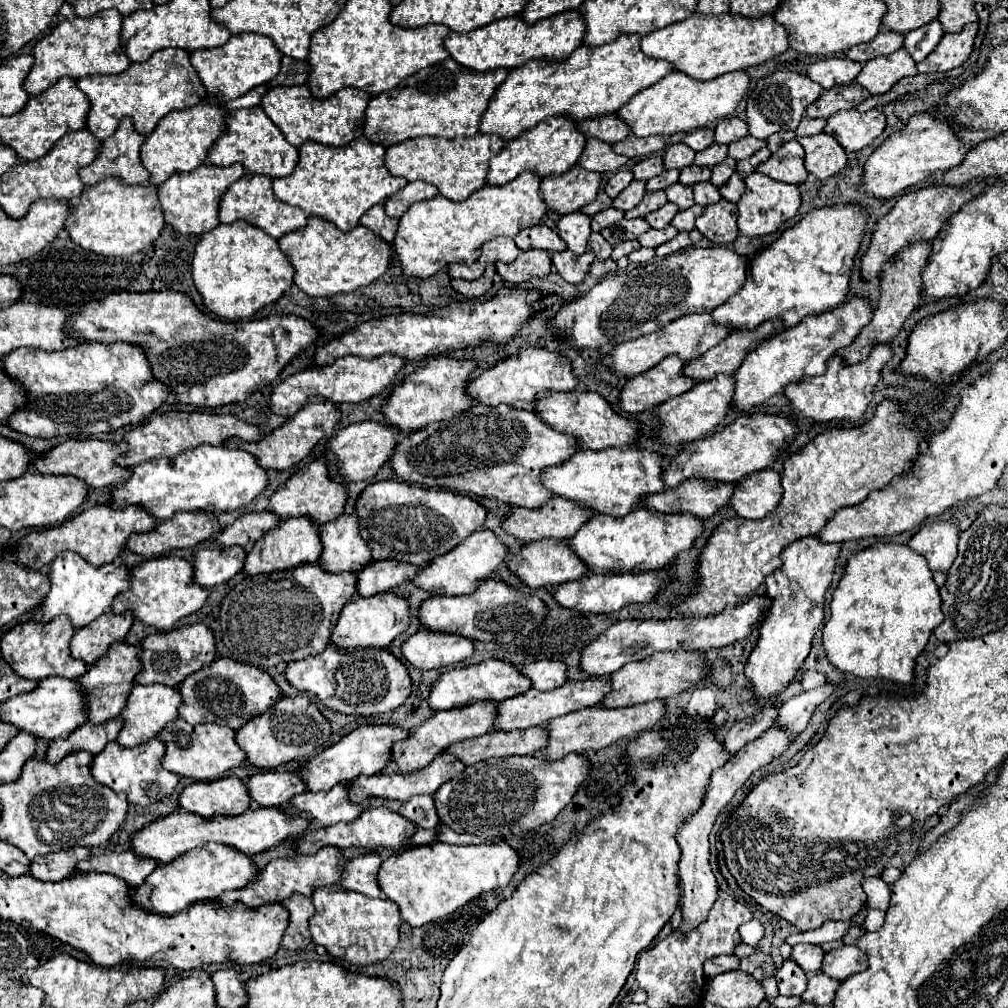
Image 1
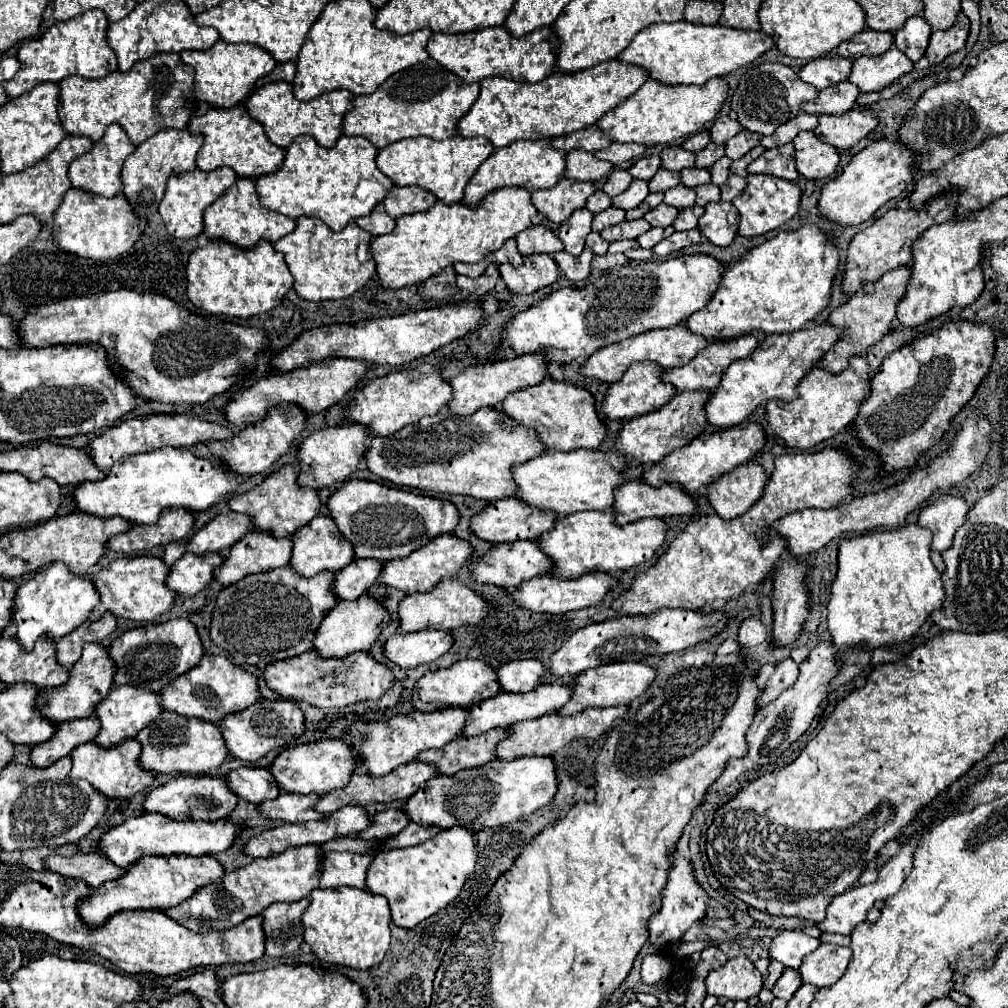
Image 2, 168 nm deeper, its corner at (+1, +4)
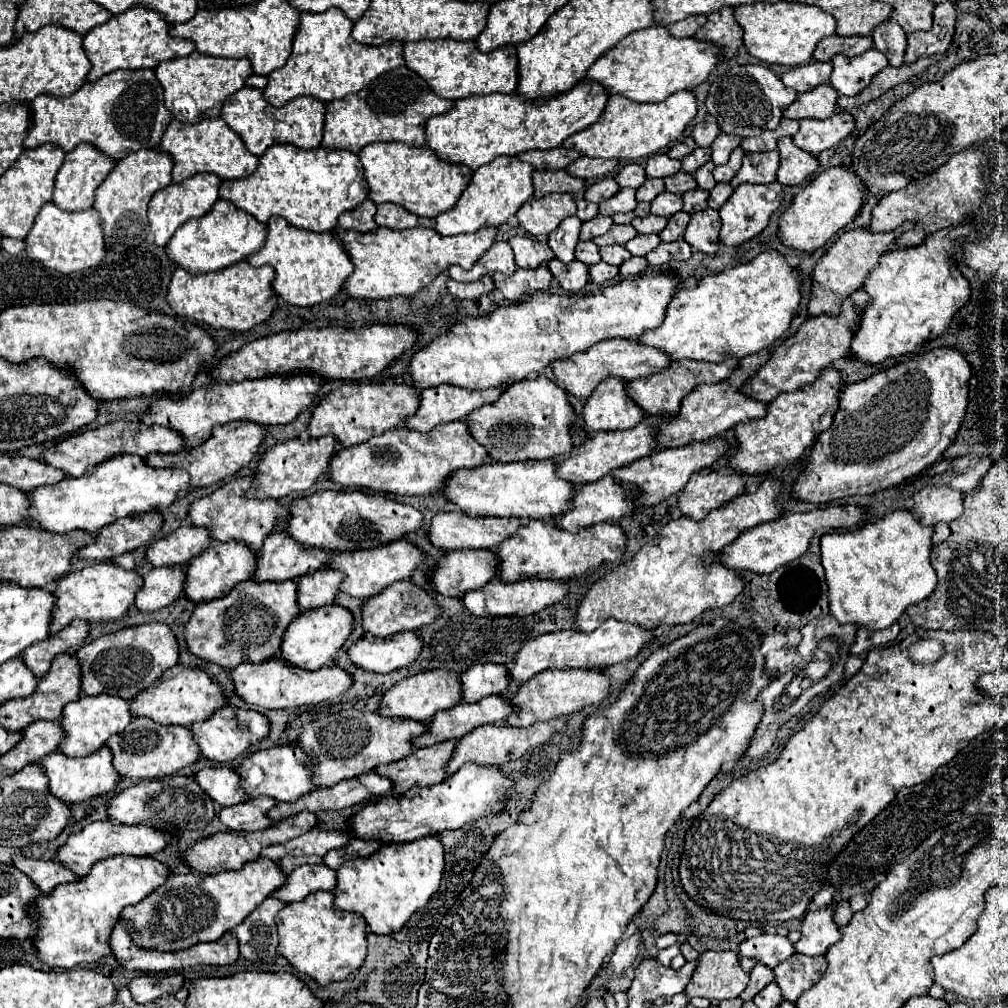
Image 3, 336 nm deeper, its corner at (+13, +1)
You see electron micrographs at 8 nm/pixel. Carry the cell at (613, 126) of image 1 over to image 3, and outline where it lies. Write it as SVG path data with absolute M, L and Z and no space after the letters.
M556 147L548 151L534 149L534 151L524 151L518 155L518 159L530 163L534 169L564 169L578 157L580 157L580 151L564 149L564 147Z

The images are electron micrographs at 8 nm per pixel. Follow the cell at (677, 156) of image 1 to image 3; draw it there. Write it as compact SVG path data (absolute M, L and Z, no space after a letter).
M656 153L646 161L646 175L648 177L668 177L680 171L680 161L668 157L666 153Z

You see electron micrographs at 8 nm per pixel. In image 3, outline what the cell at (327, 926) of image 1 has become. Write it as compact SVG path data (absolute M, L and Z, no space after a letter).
M316 891L300 903L286 905L286 909L276 915L276 925L280 935L278 953L284 955L300 973L310 975L320 985L344 981L366 959L366 937L370 933L368 923L358 913L336 909L334 893L330 891Z

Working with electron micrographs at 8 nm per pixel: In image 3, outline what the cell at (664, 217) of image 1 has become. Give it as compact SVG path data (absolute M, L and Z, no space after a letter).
M646 215L642 219L632 219L632 227L638 231L638 233L660 233L664 227L666 227L666 217L658 217L658 215Z

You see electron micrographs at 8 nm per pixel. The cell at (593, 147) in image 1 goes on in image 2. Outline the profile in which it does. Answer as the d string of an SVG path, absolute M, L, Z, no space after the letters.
M584 150L568 152L566 156L566 168L562 172L562 178L574 178L580 182L596 182L612 172L612 164L592 158L594 154L588 154Z

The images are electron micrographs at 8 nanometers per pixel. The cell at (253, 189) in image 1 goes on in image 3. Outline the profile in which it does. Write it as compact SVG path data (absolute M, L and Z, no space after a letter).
M218 199L206 215L184 223L184 227L180 227L180 231L176 231L176 235L166 245L166 251L168 257L186 271L208 273L248 259L250 255L260 251L260 247L264 247L266 237L268 237L266 223L260 223L256 217L238 209L234 203Z

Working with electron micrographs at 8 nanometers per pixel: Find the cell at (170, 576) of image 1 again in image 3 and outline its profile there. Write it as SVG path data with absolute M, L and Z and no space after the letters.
M100 561L80 571L74 571L58 581L56 615L52 615L52 633L68 627L74 619L84 621L116 621L126 617L128 609L134 607L136 593L142 587L142 577L136 571L126 571L110 561Z

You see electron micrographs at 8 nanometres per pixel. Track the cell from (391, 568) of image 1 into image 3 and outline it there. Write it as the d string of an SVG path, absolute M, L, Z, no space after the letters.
M336 569L312 571L312 575L304 575L296 579L300 609L306 611L306 609L332 605L340 591L342 581L344 581L344 575Z

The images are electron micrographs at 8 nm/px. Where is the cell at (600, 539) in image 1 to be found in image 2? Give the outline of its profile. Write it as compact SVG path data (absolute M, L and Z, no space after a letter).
M576 512L572 516L558 516L554 526L538 538L538 546L548 552L552 576L576 578L588 572L620 574L628 568L634 568L654 556L654 552L662 546L664 536L666 524L658 518L616 526L612 512Z

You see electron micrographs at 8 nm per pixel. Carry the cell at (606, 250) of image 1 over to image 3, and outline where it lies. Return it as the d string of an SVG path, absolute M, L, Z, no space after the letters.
M580 241L576 245L576 259L580 259L586 265L594 265L600 261L600 249L592 241Z

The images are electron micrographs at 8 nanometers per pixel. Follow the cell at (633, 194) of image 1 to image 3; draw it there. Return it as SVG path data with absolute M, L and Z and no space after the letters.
M620 189L612 199L606 199L600 203L602 215L616 215L616 213L628 213L636 207L636 189Z

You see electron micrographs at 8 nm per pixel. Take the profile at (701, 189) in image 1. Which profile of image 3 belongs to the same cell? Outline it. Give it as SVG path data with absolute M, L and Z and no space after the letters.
M692 189L692 191L684 193L682 199L684 199L684 211L686 213L696 213L696 211L702 211L708 207L706 205L708 191L704 191L704 189Z

